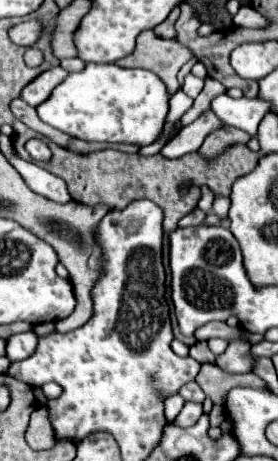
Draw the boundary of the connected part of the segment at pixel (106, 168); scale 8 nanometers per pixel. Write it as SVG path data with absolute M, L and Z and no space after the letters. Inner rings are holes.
M54 143L50 147L54 157L46 163L46 169L68 183L68 191L74 201L84 205L106 205L108 211L116 211L134 199L150 199L164 211L164 233L178 229L178 221L196 209L196 203L200 199L200 185L208 185L216 197L228 197L232 181L250 173L260 159L260 153L250 151L244 143L234 143L212 159L202 157L198 151L186 153L178 159L166 159L160 153L144 157L138 153L102 149L90 155L80 155ZM184 181L190 181L192 189L186 195L180 195L178 185Z

